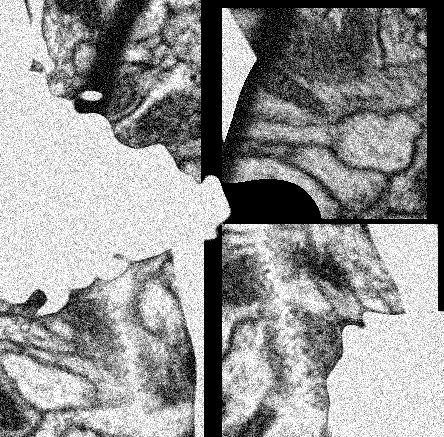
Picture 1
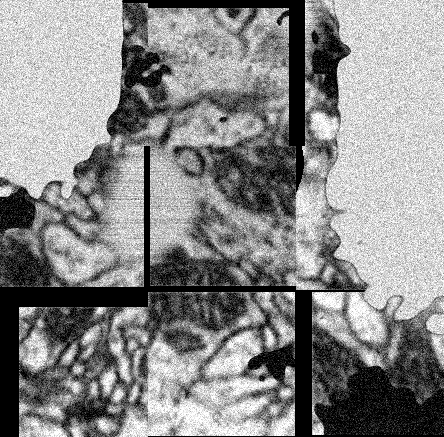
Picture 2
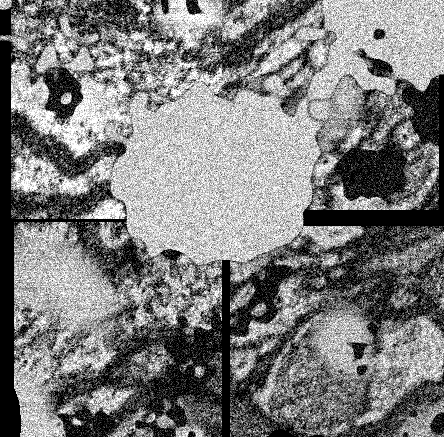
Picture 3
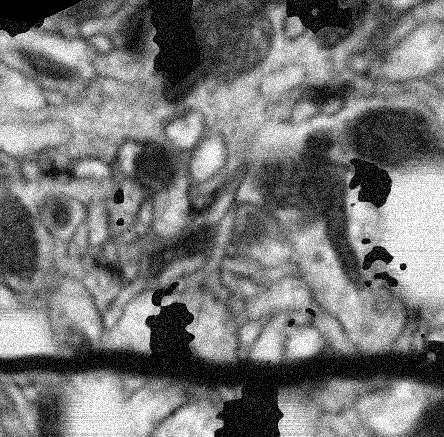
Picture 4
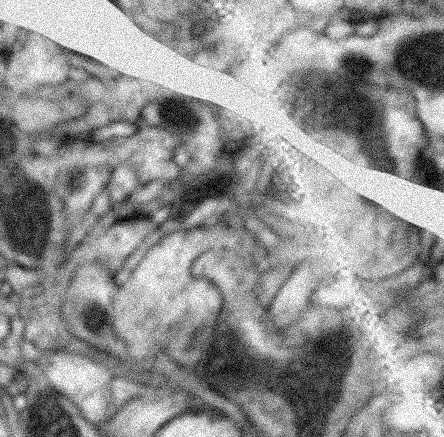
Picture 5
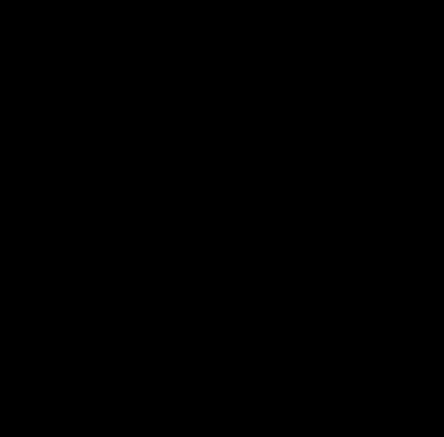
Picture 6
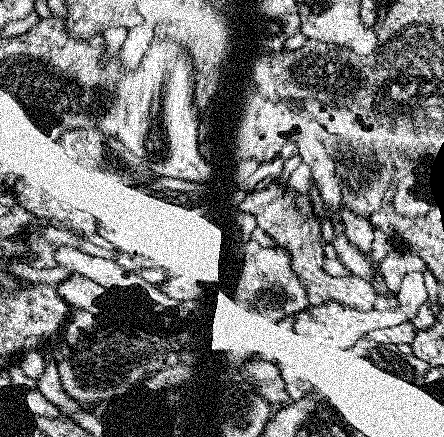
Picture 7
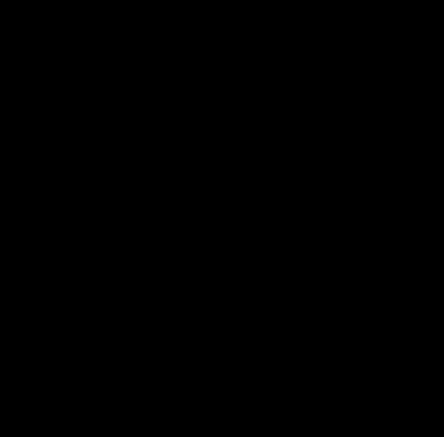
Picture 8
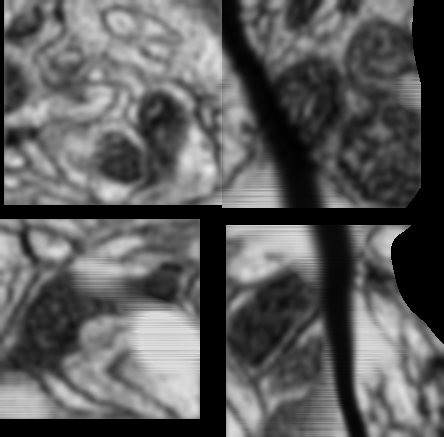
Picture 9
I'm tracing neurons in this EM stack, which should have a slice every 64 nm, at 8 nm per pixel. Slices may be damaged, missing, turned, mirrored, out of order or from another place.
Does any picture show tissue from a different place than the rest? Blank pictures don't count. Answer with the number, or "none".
3

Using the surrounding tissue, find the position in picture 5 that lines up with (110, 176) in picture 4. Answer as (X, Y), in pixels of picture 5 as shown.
(135, 133)

